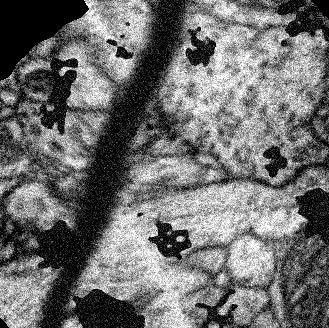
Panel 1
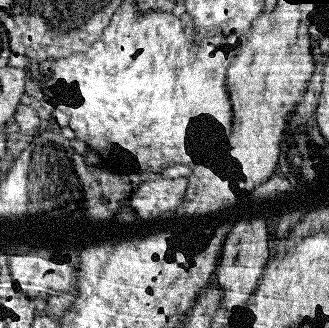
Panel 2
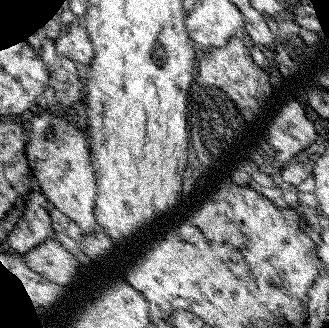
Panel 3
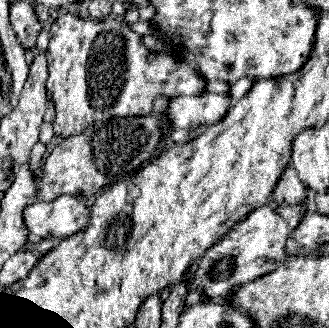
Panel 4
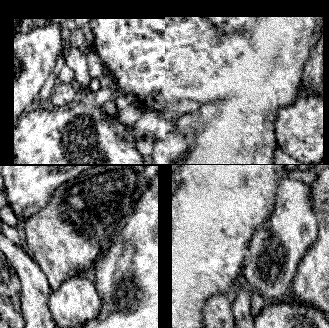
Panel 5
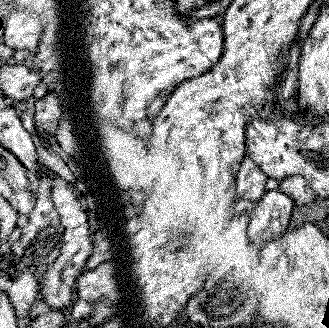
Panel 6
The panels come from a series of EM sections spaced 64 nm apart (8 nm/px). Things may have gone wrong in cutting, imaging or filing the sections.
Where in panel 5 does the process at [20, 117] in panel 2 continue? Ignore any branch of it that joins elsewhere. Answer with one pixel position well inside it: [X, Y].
[62, 96]

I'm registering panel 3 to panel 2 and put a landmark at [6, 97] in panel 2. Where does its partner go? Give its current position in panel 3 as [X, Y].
[328, 182]

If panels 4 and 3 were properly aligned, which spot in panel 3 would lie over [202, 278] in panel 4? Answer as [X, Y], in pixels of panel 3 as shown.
[60, 112]

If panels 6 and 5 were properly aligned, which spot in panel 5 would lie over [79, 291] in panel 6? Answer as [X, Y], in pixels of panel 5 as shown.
[56, 318]

